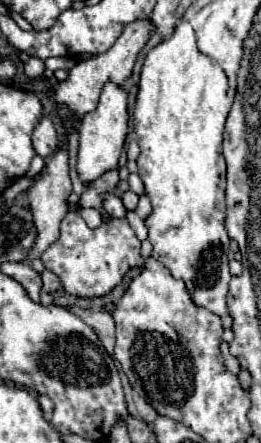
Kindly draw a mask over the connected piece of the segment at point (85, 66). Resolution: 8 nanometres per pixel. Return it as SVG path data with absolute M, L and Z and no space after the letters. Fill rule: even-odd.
M136 19L132 23L128 23L120 37L116 39L116 43L102 55L94 55L94 57L88 57L80 63L76 63L72 69L70 69L70 77L66 81L62 81L58 87L56 87L56 103L64 103L68 109L74 111L74 115L80 119L84 117L86 113L94 111L94 107L98 105L98 97L100 97L100 91L104 87L106 81L114 81L118 85L122 85L130 73L132 73L132 67L138 59L138 53L142 51L142 47L146 45L146 41L150 39L150 35L154 33L154 25L150 19Z

